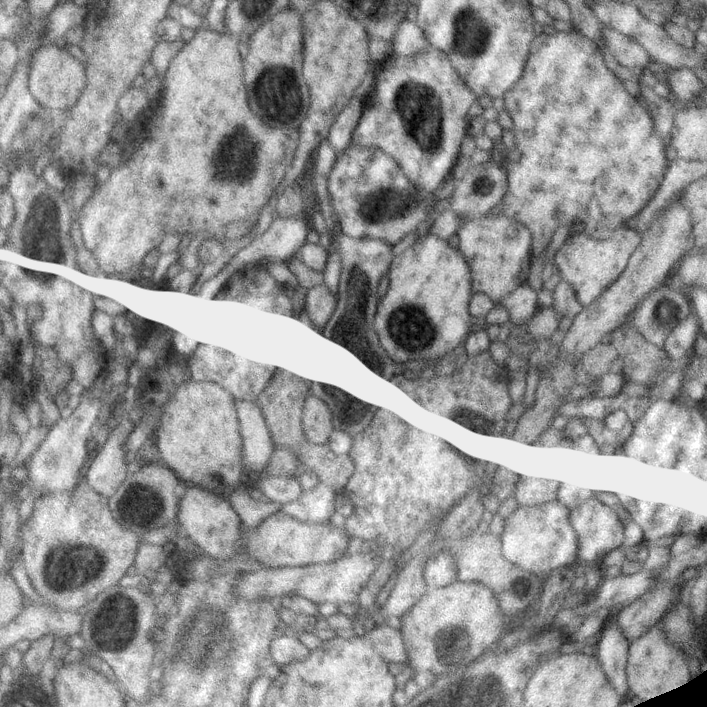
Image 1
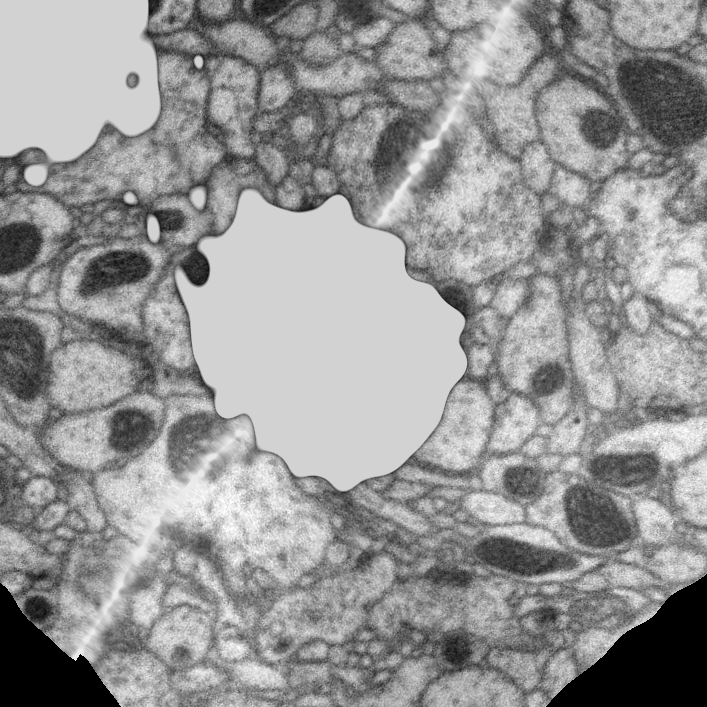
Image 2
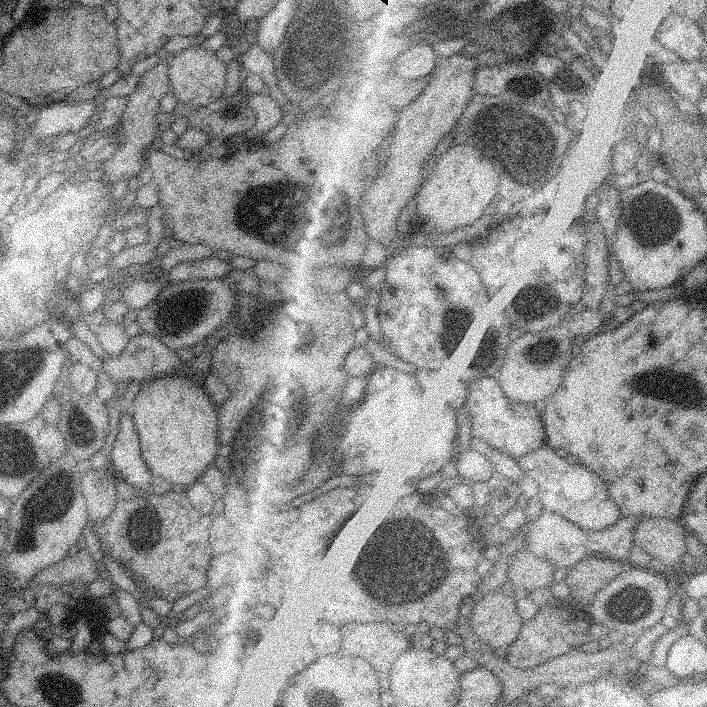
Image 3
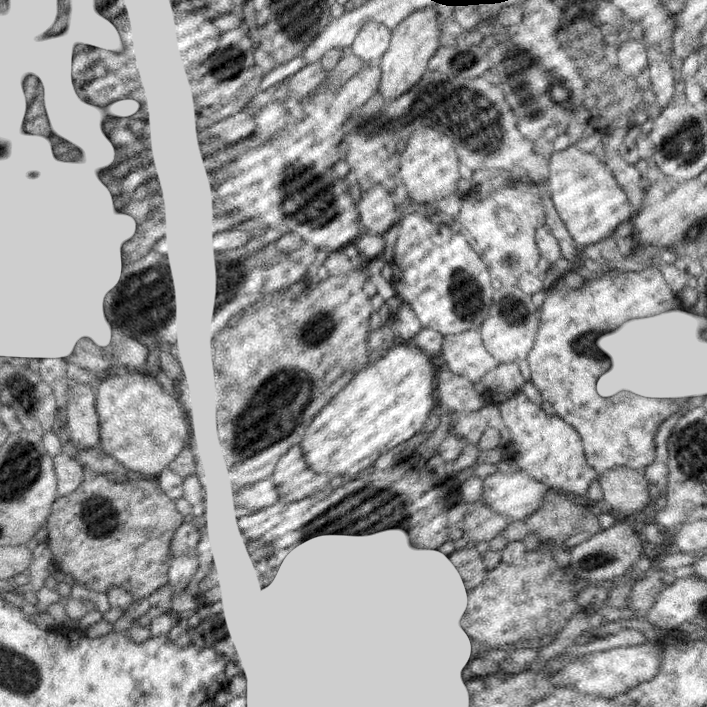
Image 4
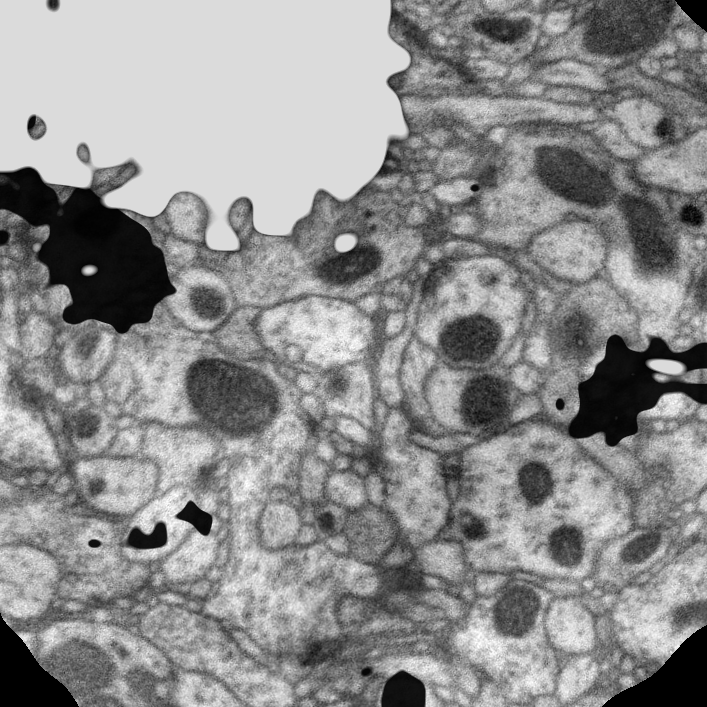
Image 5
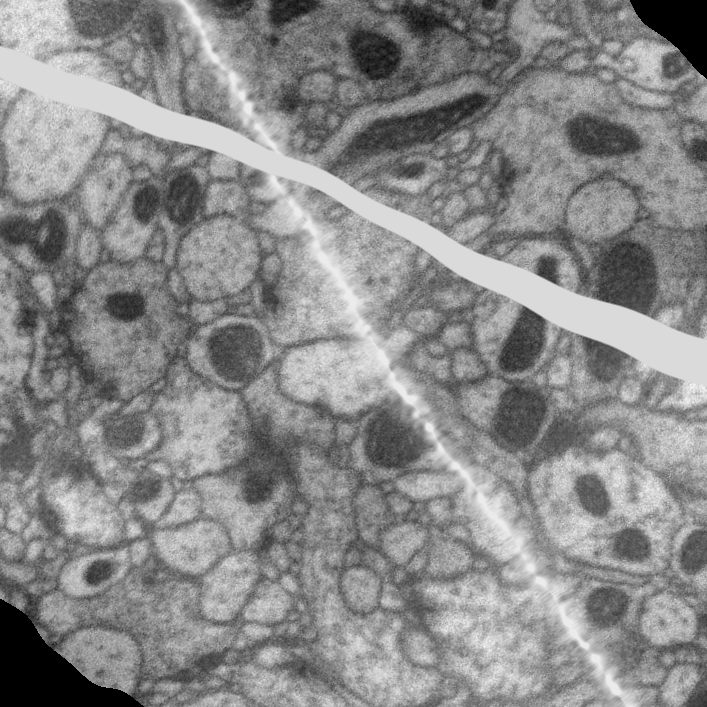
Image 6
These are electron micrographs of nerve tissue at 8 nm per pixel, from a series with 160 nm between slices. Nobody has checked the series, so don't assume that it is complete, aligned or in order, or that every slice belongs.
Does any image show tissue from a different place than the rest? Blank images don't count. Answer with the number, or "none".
none

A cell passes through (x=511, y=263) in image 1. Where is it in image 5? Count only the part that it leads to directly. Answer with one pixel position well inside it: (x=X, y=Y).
(x=417, y=359)

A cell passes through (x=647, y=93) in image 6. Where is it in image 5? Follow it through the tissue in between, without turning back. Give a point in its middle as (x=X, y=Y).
(x=608, y=133)

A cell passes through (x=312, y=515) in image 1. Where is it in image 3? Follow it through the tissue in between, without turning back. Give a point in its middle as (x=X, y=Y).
(x=223, y=569)

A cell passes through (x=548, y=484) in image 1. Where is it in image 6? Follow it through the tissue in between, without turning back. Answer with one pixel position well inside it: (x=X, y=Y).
(x=360, y=586)

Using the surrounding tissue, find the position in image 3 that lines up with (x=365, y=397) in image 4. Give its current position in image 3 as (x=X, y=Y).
(x=357, y=416)

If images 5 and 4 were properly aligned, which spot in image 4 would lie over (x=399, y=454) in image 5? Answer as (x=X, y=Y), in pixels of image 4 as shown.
(x=508, y=421)

